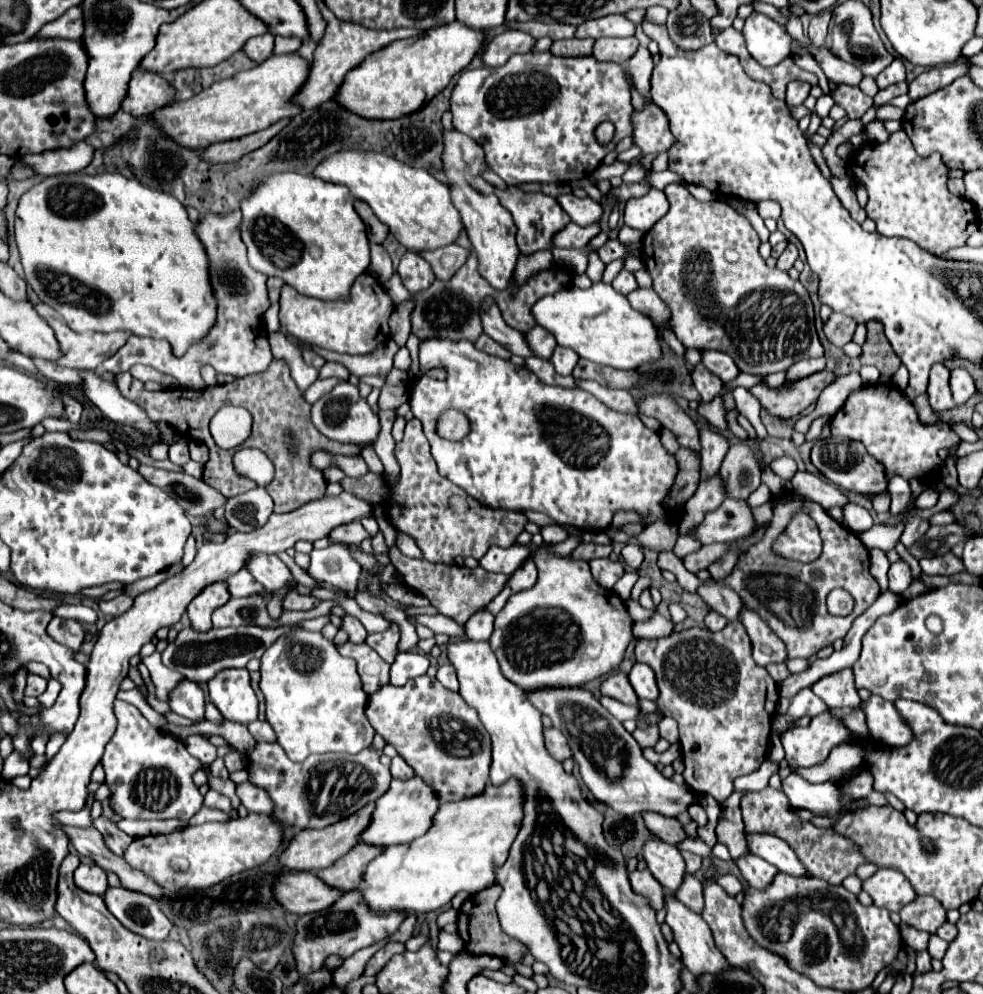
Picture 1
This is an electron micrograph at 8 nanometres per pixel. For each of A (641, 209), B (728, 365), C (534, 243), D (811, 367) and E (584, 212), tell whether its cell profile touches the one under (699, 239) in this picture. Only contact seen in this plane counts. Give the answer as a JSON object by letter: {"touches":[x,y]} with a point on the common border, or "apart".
{"A":{"touches":[664,214]},"B":{"touches":[723,352]},"C":"apart","D":{"touches":[803,359]},"E":"apart"}

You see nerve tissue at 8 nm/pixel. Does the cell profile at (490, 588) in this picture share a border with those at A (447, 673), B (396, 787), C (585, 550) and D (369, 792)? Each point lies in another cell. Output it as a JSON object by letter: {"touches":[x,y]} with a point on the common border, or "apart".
{"A":"apart","B":"apart","C":"apart","D":"apart"}

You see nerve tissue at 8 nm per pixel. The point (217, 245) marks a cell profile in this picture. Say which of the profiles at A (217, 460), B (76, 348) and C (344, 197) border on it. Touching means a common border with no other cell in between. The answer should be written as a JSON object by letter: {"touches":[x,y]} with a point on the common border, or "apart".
{"A":{"touches":[257,374]},"B":{"touches":[114,352]},"C":{"touches":[246,248]}}

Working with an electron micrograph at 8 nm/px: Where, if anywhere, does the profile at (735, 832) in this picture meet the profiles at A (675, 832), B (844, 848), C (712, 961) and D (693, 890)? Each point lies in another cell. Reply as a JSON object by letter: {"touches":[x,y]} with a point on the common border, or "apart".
{"A":"apart","B":{"touches":[741,811]},"C":"apart","D":"apart"}

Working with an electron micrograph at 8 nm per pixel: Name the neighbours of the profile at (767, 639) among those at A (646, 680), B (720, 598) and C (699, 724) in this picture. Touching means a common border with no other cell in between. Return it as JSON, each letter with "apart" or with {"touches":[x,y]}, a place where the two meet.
{"A":"apart","B":{"touches":[739,614]},"C":{"touches":[752,646]}}

